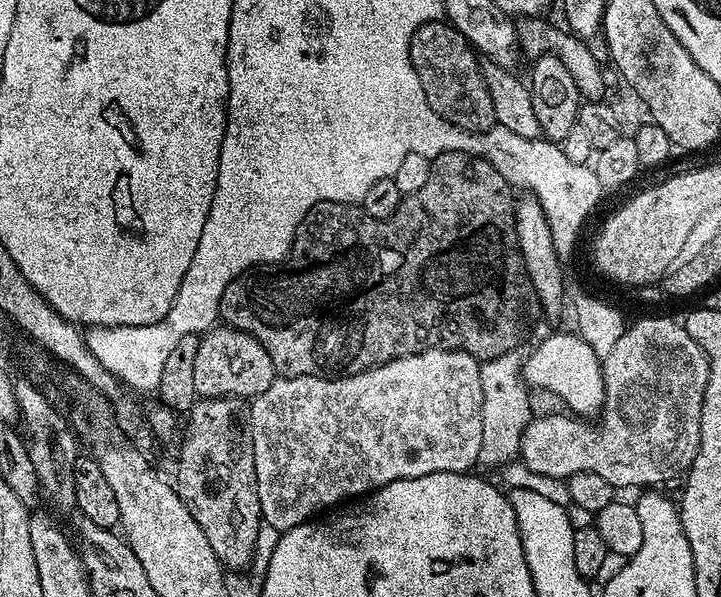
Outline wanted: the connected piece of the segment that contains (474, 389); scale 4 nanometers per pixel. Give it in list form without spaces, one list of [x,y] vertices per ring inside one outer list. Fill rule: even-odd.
[[[431,348],[418,354],[394,358],[377,368],[367,368],[353,376],[325,378],[322,376],[290,376],[277,378],[261,396],[251,401],[252,413],[246,416],[246,432],[254,450],[254,474],[258,482],[258,502],[263,523],[274,526],[274,530],[288,532],[294,526],[311,520],[325,510],[335,509],[353,498],[367,496],[369,492],[406,478],[422,478],[426,474],[443,472],[468,472],[477,467],[482,441],[482,383],[479,377],[481,361],[465,352],[445,348]]]

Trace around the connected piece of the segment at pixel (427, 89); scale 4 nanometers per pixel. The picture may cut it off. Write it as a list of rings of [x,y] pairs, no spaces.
[[[443,19],[426,22],[415,32],[410,42],[410,62],[418,74],[418,82],[422,82],[422,90],[426,94],[426,102],[446,122],[461,128],[463,132],[486,132],[496,123],[494,102],[490,102],[490,90],[486,90],[484,75],[480,69],[481,61],[478,53],[462,33]]]

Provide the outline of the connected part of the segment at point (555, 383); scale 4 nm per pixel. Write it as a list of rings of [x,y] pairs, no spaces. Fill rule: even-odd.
[[[575,331],[556,332],[548,336],[523,361],[525,385],[545,388],[565,404],[569,413],[580,418],[592,418],[604,407],[604,370],[601,357],[590,350],[587,342]],[[533,384],[533,385],[532,385]]]

